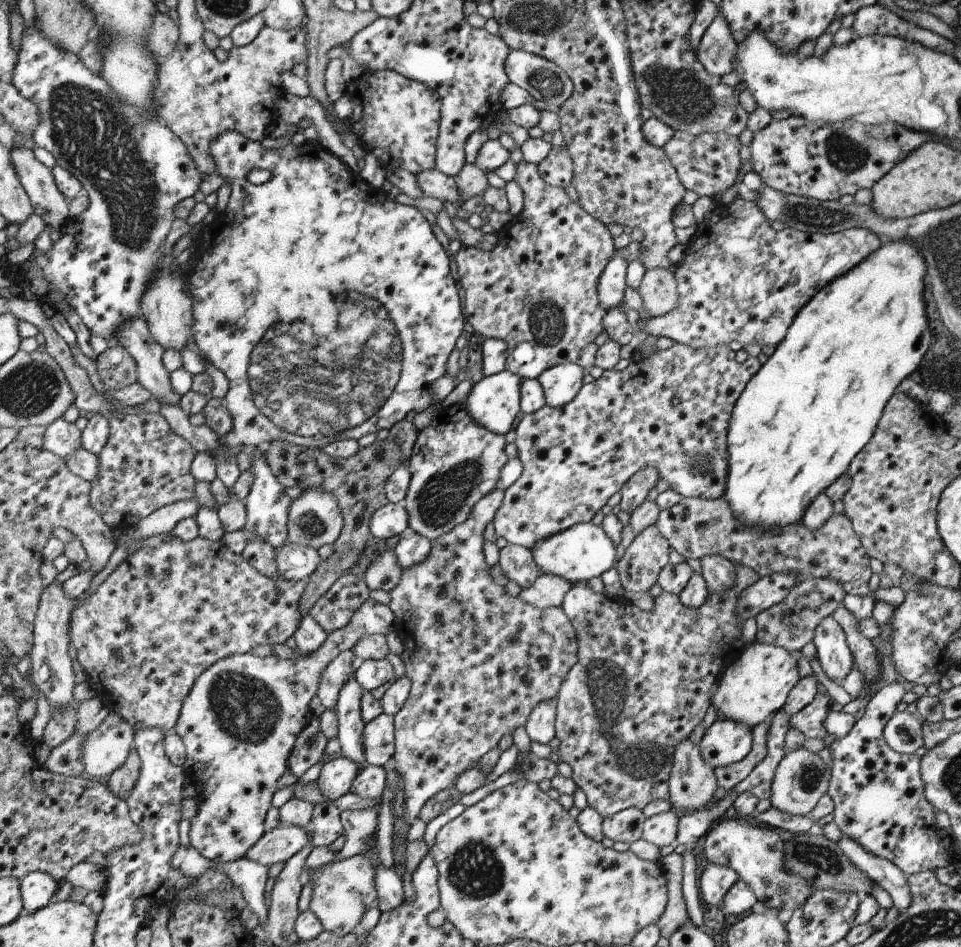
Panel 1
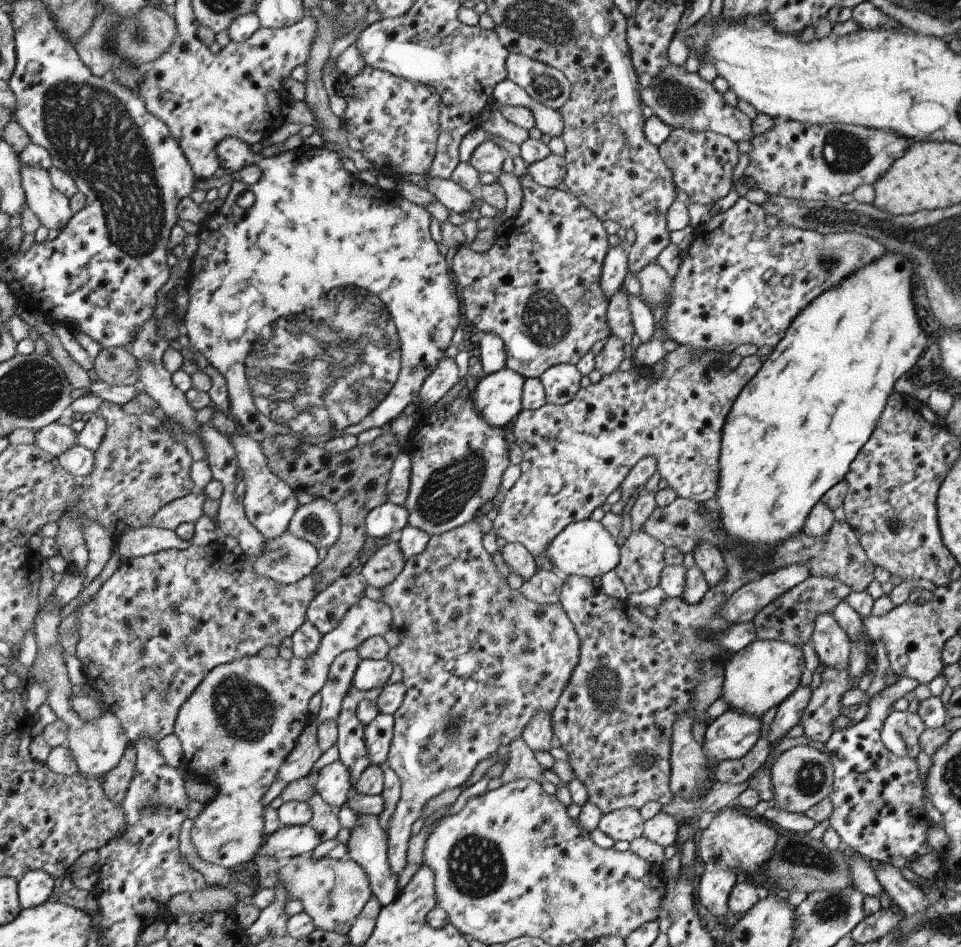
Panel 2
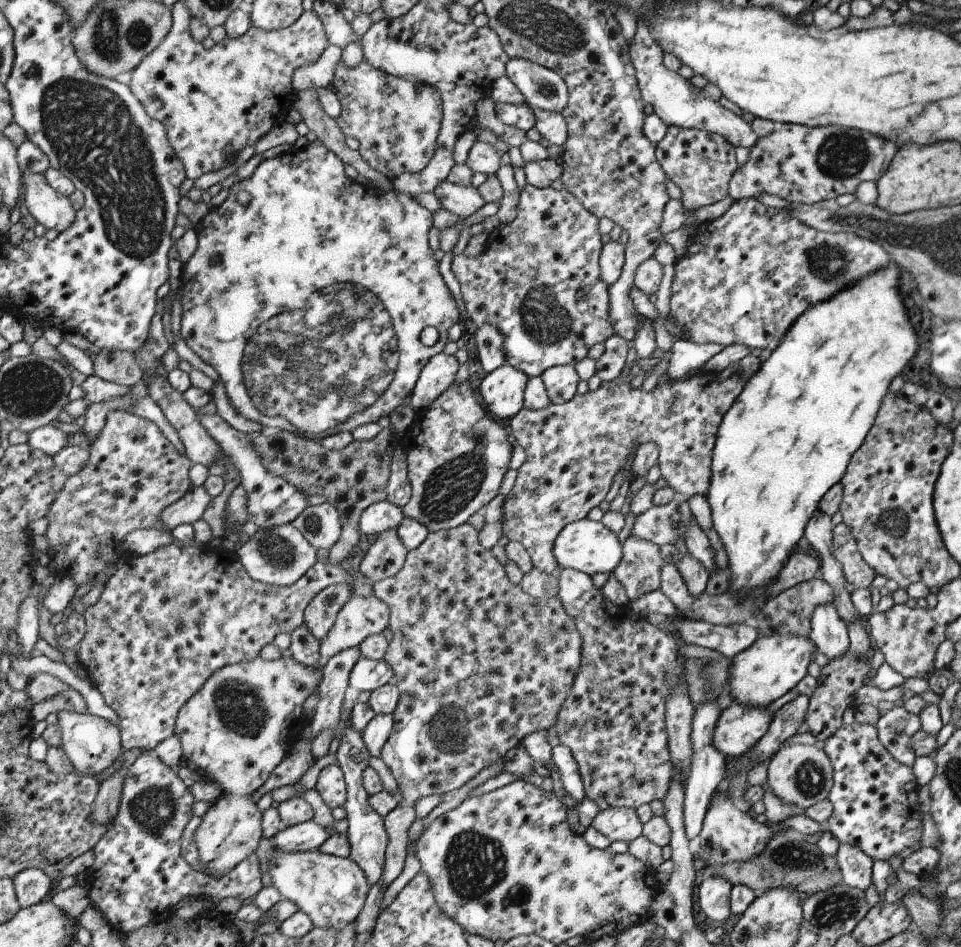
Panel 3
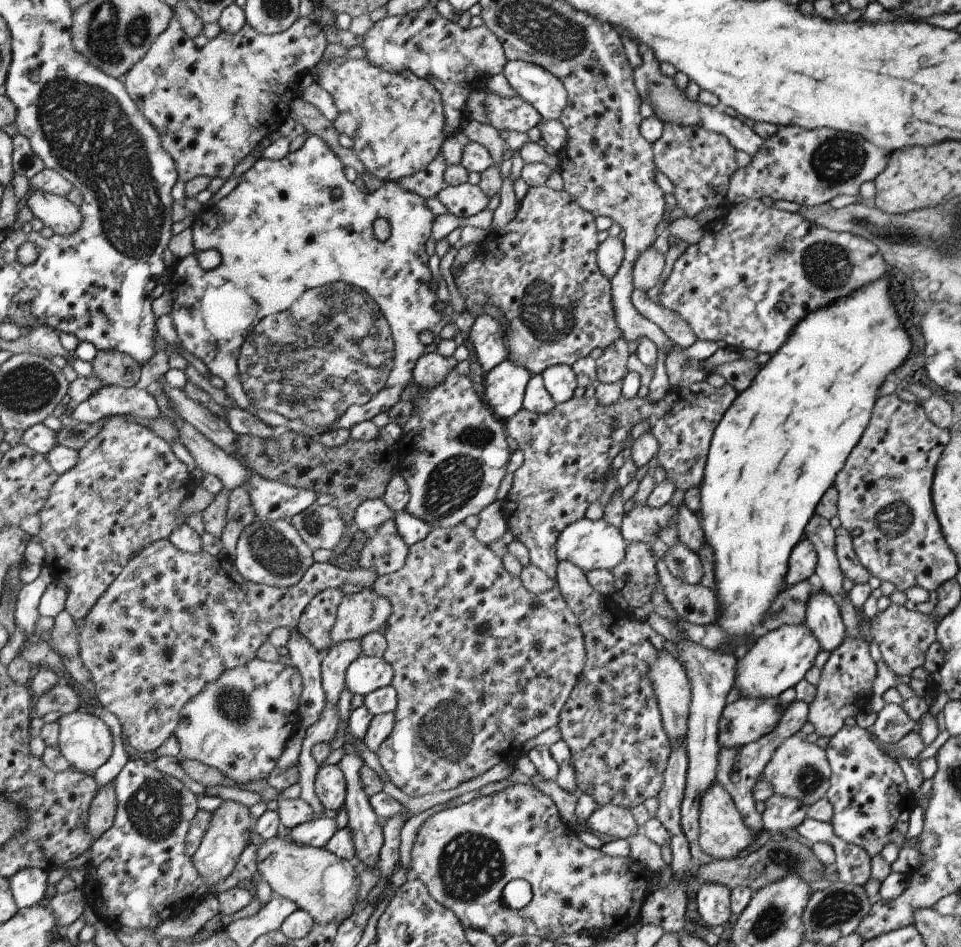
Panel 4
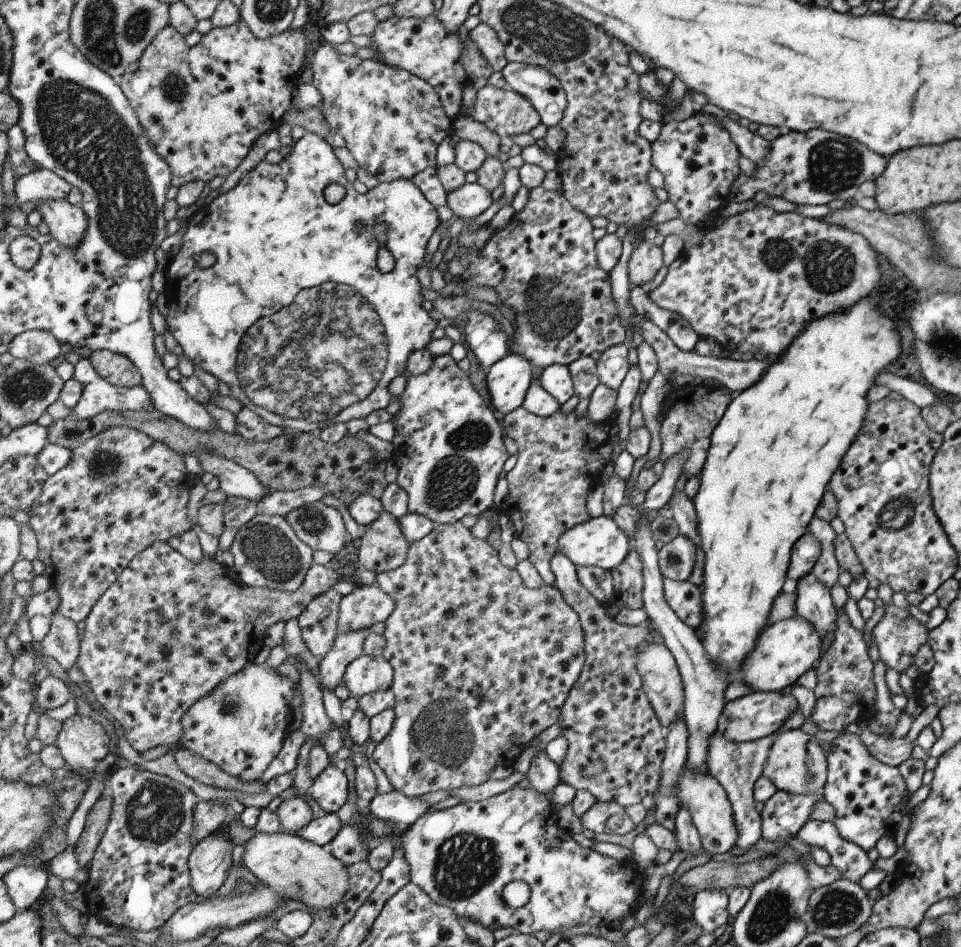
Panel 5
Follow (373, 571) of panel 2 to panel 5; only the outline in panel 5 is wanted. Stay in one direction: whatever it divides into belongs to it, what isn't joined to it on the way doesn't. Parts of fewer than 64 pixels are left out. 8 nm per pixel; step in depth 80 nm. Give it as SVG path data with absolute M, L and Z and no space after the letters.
M385 510L362 537L359 566L375 573L396 570L406 560L410 543L401 531L399 519Z

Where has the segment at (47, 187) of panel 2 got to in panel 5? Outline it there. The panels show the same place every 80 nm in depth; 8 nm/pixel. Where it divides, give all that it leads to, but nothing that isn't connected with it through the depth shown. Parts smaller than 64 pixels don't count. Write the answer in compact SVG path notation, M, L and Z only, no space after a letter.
M67 199L36 200L34 203L50 229L50 236L60 244L74 248L84 240L88 217L83 205L73 205Z

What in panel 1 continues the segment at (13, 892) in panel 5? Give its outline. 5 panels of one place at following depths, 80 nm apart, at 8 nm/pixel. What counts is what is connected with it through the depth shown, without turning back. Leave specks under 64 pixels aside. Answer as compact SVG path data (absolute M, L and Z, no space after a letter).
M32 872L24 876L21 882L21 897L24 904L22 914L32 914L40 908L47 906L54 898L58 883L50 874L44 872Z

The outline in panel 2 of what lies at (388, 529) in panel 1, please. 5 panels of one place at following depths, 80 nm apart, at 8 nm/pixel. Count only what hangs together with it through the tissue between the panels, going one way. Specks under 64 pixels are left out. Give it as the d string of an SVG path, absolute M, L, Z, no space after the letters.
M387 501L366 516L364 526L367 534L376 539L396 537L407 526L408 516L403 505Z

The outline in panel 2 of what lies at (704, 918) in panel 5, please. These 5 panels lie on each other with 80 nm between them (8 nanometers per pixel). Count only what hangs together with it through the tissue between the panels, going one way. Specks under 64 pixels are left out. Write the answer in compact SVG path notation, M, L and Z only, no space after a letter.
M728 870L705 871L700 878L698 900L714 916L726 914L730 892L739 880L737 872Z

